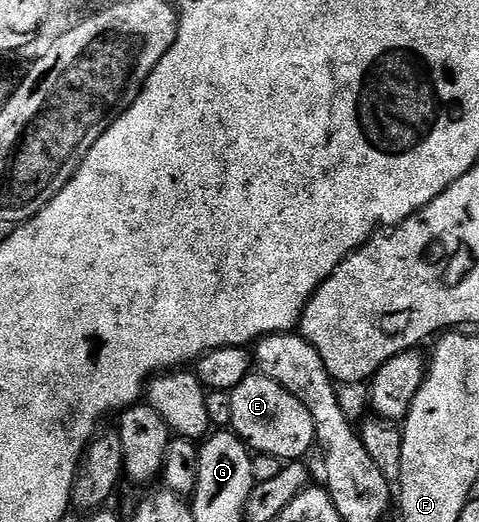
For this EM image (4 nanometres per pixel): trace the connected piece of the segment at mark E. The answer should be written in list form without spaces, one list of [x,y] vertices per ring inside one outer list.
[[[260,373],[246,374],[241,384],[228,392],[231,401],[231,427],[250,452],[270,455],[282,461],[301,461],[317,441],[317,422],[307,413],[299,397],[291,397],[283,385]]]

